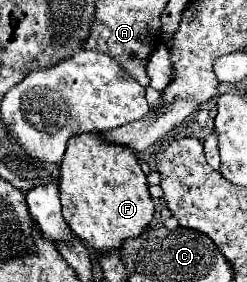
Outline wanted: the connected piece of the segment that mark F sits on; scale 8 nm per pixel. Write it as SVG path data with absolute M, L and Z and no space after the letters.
M97 133L77 135L69 141L61 163L59 197L69 229L101 255L121 249L129 237L139 237L155 211L137 155L127 147L105 143Z

